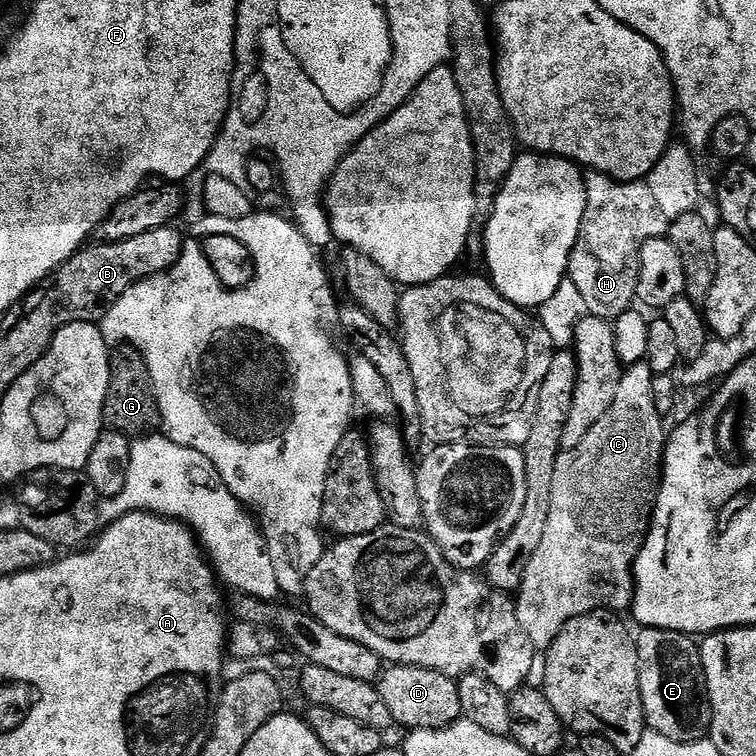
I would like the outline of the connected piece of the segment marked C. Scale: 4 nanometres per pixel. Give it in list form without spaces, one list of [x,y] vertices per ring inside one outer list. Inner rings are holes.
[[[647,362],[643,364],[629,364],[625,367],[624,376],[618,382],[618,391],[614,396],[614,406],[606,410],[606,414],[594,426],[590,426],[590,434],[582,438],[576,448],[563,449],[558,458],[558,466],[554,466],[554,490],[550,490],[550,518],[546,518],[546,534],[542,534],[542,546],[538,546],[538,554],[530,558],[530,566],[526,566],[526,574],[522,578],[520,591],[515,593],[516,617],[526,630],[526,638],[537,650],[546,650],[558,638],[562,626],[579,616],[591,612],[606,611],[624,614],[631,609],[632,599],[636,593],[636,578],[634,569],[636,559],[648,537],[648,527],[652,525],[652,512],[656,509],[656,493],[660,490],[660,477],[664,471],[664,446],[666,443],[665,417],[658,414],[654,406],[654,390],[652,389],[653,372]]]

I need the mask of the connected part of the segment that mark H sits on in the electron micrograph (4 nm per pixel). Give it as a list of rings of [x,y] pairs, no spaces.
[[[589,171],[584,185],[586,214],[568,263],[568,276],[586,302],[587,315],[614,322],[637,303],[642,246],[661,239],[670,222],[662,214],[654,194],[650,194],[647,183],[612,180],[601,172]]]

